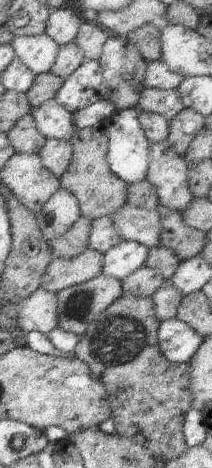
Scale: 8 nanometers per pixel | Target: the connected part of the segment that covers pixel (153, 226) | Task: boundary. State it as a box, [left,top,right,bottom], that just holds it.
[109,203,161,249]

